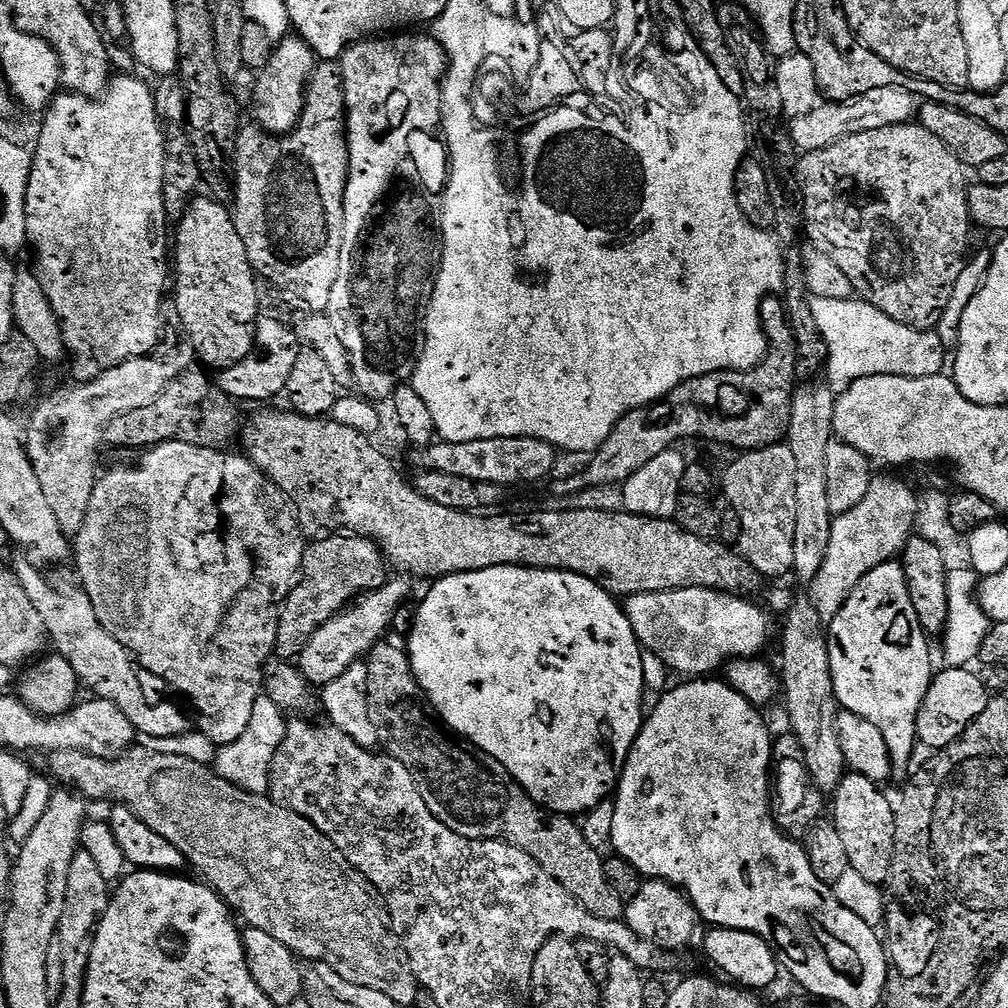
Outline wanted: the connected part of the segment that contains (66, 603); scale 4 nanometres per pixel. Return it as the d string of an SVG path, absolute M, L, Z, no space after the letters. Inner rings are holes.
M21 558L17 564L14 564L14 571L18 583L21 584L22 590L26 592L26 597L34 602L34 610L38 610L38 614L42 614L42 620L48 631L51 647L56 647L53 649L55 649L59 656L66 658L66 662L70 662L70 666L74 666L74 674L76 675L77 681L83 687L85 684L92 691L89 693L93 697L105 700L106 702L114 702L114 706L118 706L118 710L122 710L122 714L126 714L126 718L130 718L130 722L139 734L150 735L155 738L172 738L193 731L193 721L191 719L189 719L190 721L184 720L183 714L174 705L160 704L155 708L148 701L148 696L144 693L143 686L140 685L141 673L138 671L133 657L100 625L98 622L98 614L94 614L94 606L79 583L72 581L71 584L70 581L59 580L56 576L48 577L44 573L47 571L41 570L27 558Z

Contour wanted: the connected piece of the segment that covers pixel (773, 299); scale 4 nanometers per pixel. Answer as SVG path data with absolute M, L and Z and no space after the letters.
M779 295L766 296L760 304L760 326L766 351L756 367L749 372L711 372L698 378L690 378L680 383L669 396L657 400L647 408L639 408L627 412L614 430L610 430L610 438L602 442L602 446L591 453L588 469L581 476L568 476L553 486L556 496L572 496L583 488L608 488L611 484L623 485L650 458L658 458L658 454L669 451L679 440L713 440L716 444L729 444L732 448L740 448L744 452L753 452L755 448L765 448L771 444L779 444L788 435L790 414L792 413L792 394L798 384L796 374L796 336L788 324L788 311L784 309L784 301Z

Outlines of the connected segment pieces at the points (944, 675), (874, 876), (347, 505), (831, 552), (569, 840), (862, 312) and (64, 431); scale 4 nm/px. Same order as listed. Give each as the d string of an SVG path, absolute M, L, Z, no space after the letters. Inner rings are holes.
M945 667L944 672L937 671L932 677L932 684L926 690L926 698L922 698L922 706L918 710L916 719L917 741L927 744L939 750L950 746L986 710L990 694L986 686L982 686L979 675L971 672L971 667L949 668Z
M849 771L842 775L830 800L830 819L838 826L838 834L846 849L848 867L862 874L866 882L884 886L892 875L896 809L893 801L888 801L880 793L880 788L877 781L857 772Z
M264 406L261 412L256 412L252 417L245 419L242 424L242 440L244 436L243 455L252 461L252 465L262 474L266 474L276 485L288 495L292 505L296 507L296 515L300 517L300 526L304 529L305 537L316 538L321 535L320 528L328 534L352 533L364 536L379 544L385 560L397 573L412 576L453 576L459 572L481 572L491 568L549 568L555 572L573 572L579 576L590 578L596 584L601 584L607 592L617 598L627 598L639 592L668 592L672 588L709 588L715 592L743 593L744 587L754 579L752 567L739 551L733 550L727 544L721 544L719 540L703 540L694 534L690 534L685 528L680 527L675 519L655 520L649 516L635 516L632 512L617 510L617 512L603 512L600 508L572 508L569 512L520 512L517 516L496 516L500 514L477 514L475 512L463 512L462 510L450 510L446 506L438 506L438 502L430 502L430 498L424 498L418 494L418 490L411 483L404 481L404 476L392 465L388 456L383 456L372 445L373 441L358 430L350 430L350 426L342 426L331 418L319 416L303 416L291 410L283 412L276 406Z
M877 475L872 481L870 490L866 490L866 498L854 506L854 510L846 510L846 514L835 517L830 530L830 546L826 549L826 562L822 562L822 568L810 582L810 599L816 612L820 615L821 621L831 622L842 610L846 598L874 570L874 566L882 566L887 560L896 560L903 553L904 545L914 534L915 526L915 506L917 493L912 492L912 488L904 480L899 480L896 476Z
M381 642L368 651L368 705L370 706L370 722L374 722L374 730L380 739L379 747L389 756L393 756L414 778L414 786L418 786L418 794L422 794L422 802L450 830L462 834L471 840L502 840L512 844L518 850L530 854L546 874L550 874L578 903L584 904L594 918L607 920L623 920L625 901L610 890L610 882L604 877L604 860L601 853L590 842L586 842L584 829L573 817L563 814L545 814L540 805L534 803L524 792L521 784L513 780L512 775L490 754L478 750L469 740L456 735L441 720L436 709L428 701L420 689L420 683L412 673L412 664L408 661L408 653L396 644Z
M815 298L812 313L828 347L827 383L833 393L847 390L853 382L867 376L939 376L944 368L944 340L936 330L919 332L894 322L882 310L865 300L853 298Z
M165 331L160 343L148 355L122 362L101 376L77 383L77 388L60 388L33 410L28 432L26 428L28 457L42 485L42 495L65 536L75 538L82 530L82 522L86 522L90 494L98 479L95 452L102 448L105 426L130 410L150 406L174 378L193 367L191 355L180 356L182 336L176 332Z

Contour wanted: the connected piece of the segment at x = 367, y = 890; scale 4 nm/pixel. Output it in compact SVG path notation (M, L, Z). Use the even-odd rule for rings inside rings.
M133 746L127 748L120 756L111 758L86 754L82 750L58 750L47 753L46 760L48 760L49 768L47 771L53 781L59 782L61 780L64 783L61 785L74 786L75 791L83 796L85 801L110 800L109 802L128 807L146 826L150 826L155 834L160 834L162 838L166 838L166 842L170 842L170 846L178 846L178 850L184 856L185 861L189 865L193 864L201 872L199 875L203 877L208 887L224 899L225 904L232 909L241 921L243 921L242 919L245 920L243 923L247 927L266 930L266 934L278 938L278 942L282 942L282 946L286 946L290 951L296 953L297 957L303 958L305 961L308 959L312 960L311 962L330 966L338 974L342 974L342 978L346 978L346 982L354 982L354 986L366 986L370 990L382 990L382 994L386 994L386 998L394 998L394 1002L398 1002L401 1006L415 1005L418 999L416 975L412 973L412 967L402 942L392 930L392 919L388 916L384 901L380 899L380 892L357 868L352 867L351 862L344 857L344 852L338 850L334 846L334 842L330 842L330 838L326 838L326 834L322 834L322 830L318 830L318 826L314 826L314 822L302 818L302 814L282 806L272 799L271 795L242 790L237 784L226 782L216 773L215 767L202 762L194 762L191 758L178 758L178 754L158 754L154 750Z

